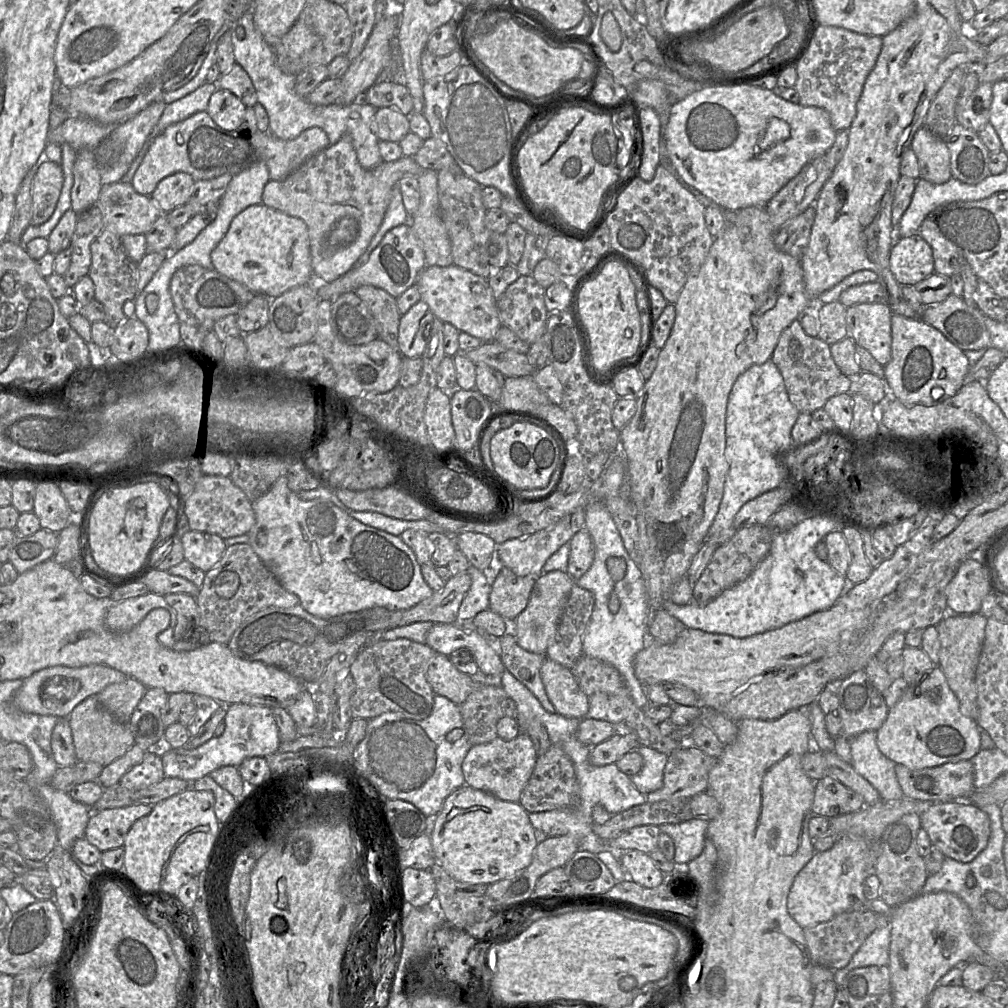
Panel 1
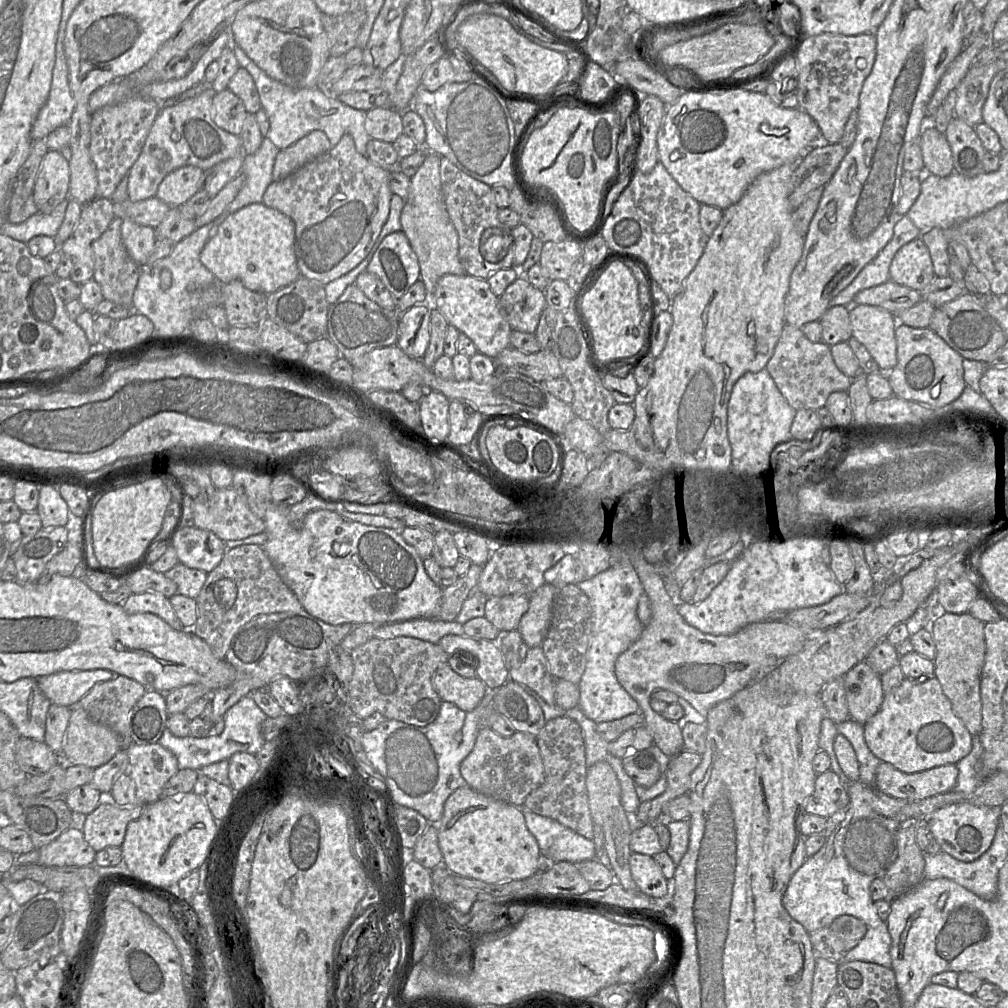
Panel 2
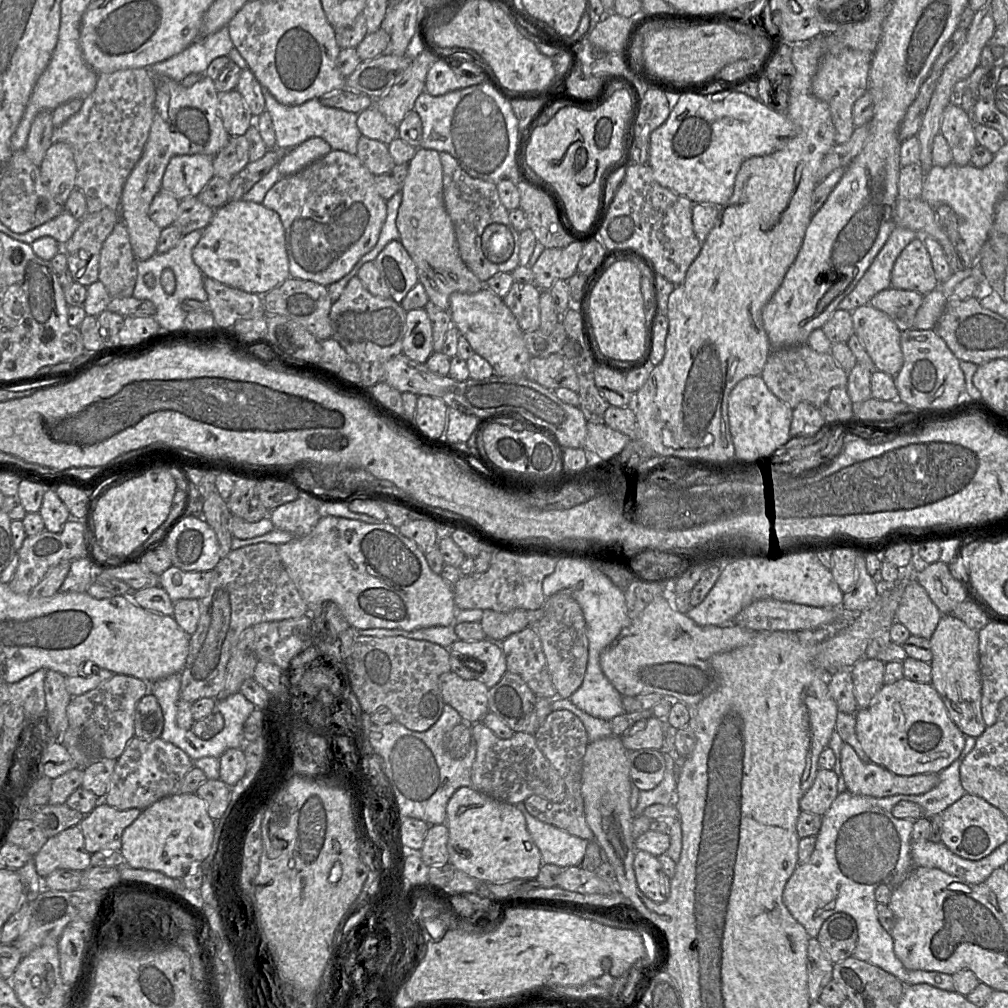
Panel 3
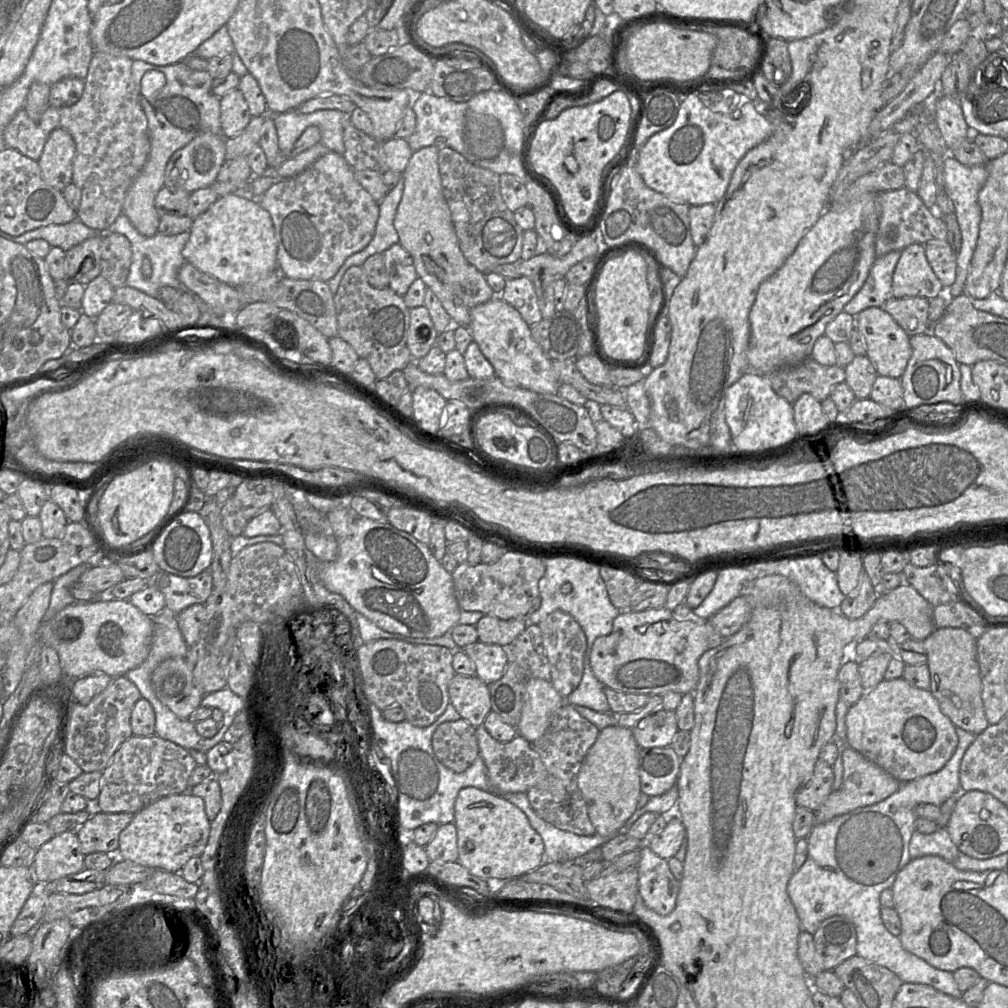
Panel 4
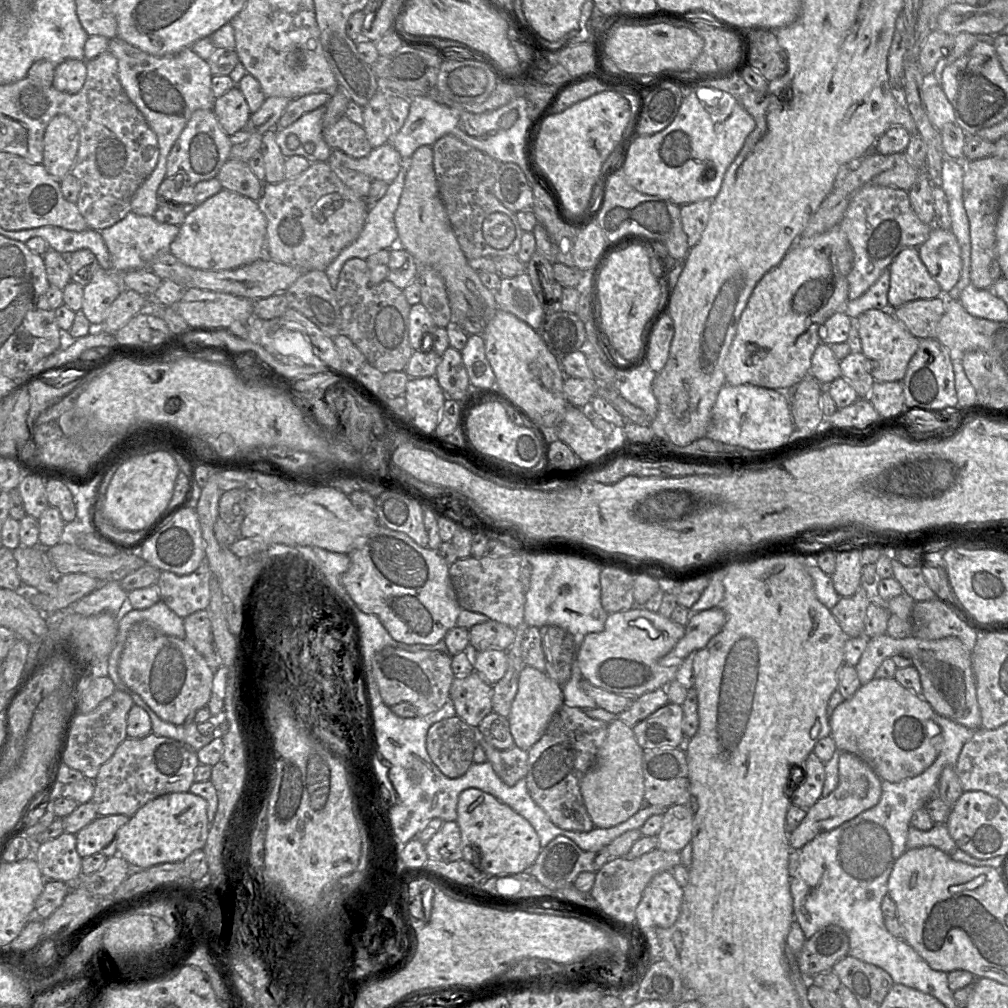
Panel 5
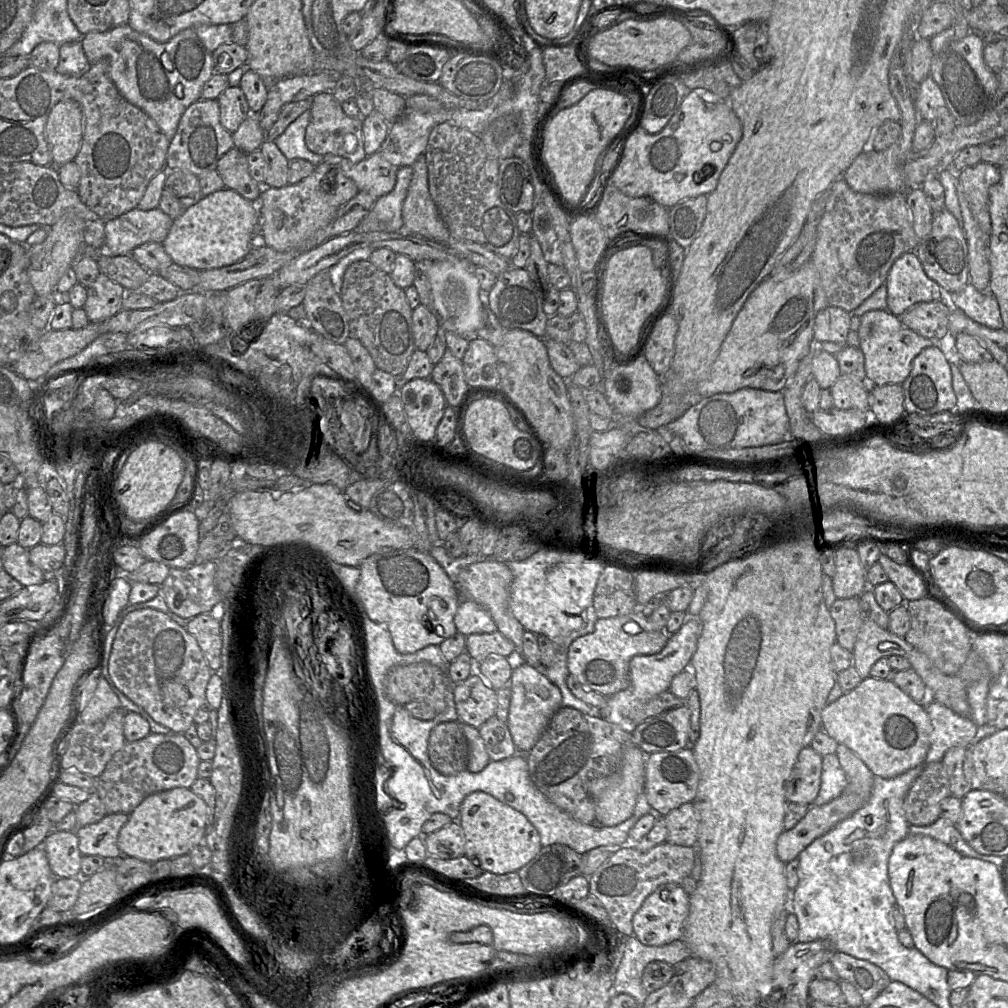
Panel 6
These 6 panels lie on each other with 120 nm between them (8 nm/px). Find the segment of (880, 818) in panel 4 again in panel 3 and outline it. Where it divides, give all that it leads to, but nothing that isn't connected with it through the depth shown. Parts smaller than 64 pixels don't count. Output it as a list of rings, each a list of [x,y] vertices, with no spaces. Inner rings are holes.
[[[965,735],[965,745],[964,748],[960,754],[960,756],[952,762],[947,768],[940,771],[938,773],[938,784],[931,789],[930,791],[919,794],[919,795],[894,795],[894,796],[887,796],[883,798],[874,798],[870,796],[861,796],[852,794],[849,791],[844,791],[840,794],[838,794],[837,798],[834,800],[828,811],[822,816],[822,825],[820,828],[819,833],[816,836],[816,844],[813,853],[811,854],[811,857],[809,858],[808,862],[804,864],[799,864],[797,868],[795,869],[792,876],[787,881],[784,891],[783,891],[783,902],[786,905],[786,907],[789,909],[792,916],[806,929],[807,933],[811,938],[817,938],[819,931],[823,925],[823,923],[833,914],[838,912],[843,912],[851,915],[857,924],[858,929],[858,939],[857,939],[857,945],[852,953],[852,957],[865,961],[867,963],[870,963],[872,965],[875,965],[877,967],[882,968],[883,970],[889,972],[890,974],[894,975],[896,978],[898,978],[904,985],[913,985],[913,984],[919,984],[919,983],[926,983],[929,985],[932,985],[936,988],[946,990],[949,992],[955,991],[955,986],[953,982],[953,977],[950,974],[937,972],[937,971],[924,971],[924,970],[909,970],[904,967],[902,962],[898,959],[894,952],[894,940],[892,938],[892,935],[888,933],[880,924],[878,920],[878,915],[876,912],[876,899],[875,899],[875,890],[876,888],[881,884],[889,885],[891,881],[896,877],[896,879],[899,879],[903,875],[907,875],[910,869],[913,867],[912,865],[912,859],[911,859],[911,844],[912,844],[912,829],[915,821],[912,821],[910,819],[898,819],[895,818],[892,815],[892,808],[900,801],[911,801],[914,803],[917,803],[919,806],[921,806],[923,810],[923,817],[931,818],[936,814],[941,814],[947,807],[952,805],[954,802],[959,800],[966,791],[964,790],[963,786],[961,785],[960,781],[960,765],[966,755],[973,749],[976,738]]]

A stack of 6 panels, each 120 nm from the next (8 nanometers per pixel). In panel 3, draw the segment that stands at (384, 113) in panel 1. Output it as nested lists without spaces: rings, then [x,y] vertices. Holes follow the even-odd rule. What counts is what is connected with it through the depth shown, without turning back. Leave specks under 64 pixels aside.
[[[375,107],[358,113],[357,126],[362,135],[381,141],[386,145],[398,137],[398,126],[388,122]]]

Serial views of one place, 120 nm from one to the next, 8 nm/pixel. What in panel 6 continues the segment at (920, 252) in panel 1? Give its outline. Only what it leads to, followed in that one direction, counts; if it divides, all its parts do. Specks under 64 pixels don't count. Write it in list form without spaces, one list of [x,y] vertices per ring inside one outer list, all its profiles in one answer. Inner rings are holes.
[[[915,251],[903,253],[890,268],[886,278],[887,309],[899,317],[922,302],[945,299],[940,286],[927,277]]]

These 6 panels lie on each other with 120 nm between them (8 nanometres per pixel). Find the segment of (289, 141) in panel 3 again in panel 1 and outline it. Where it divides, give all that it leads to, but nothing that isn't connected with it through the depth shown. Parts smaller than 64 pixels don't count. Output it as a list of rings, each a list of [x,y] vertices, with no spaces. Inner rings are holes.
[[[250,11],[232,21],[228,30],[231,32],[235,61],[245,69],[251,78],[257,94],[257,101],[268,114],[269,132],[273,136],[282,140],[291,140],[309,128],[320,127],[327,134],[330,144],[333,145],[344,133],[348,133],[351,136],[358,161],[363,168],[372,169],[383,162],[374,123],[374,116],[378,108],[362,100],[349,105],[334,103],[321,106],[311,104],[306,97],[296,93],[297,75],[284,72],[279,66],[273,48],[257,30],[253,14]]]

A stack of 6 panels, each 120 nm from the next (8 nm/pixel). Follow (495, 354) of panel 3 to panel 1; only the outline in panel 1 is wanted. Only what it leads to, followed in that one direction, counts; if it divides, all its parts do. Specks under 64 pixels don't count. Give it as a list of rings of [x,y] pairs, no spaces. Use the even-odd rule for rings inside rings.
[[[454,264],[447,267],[426,266],[420,273],[416,285],[421,301],[428,304],[436,318],[483,342],[494,341],[501,322],[498,317],[497,299],[487,278]]]

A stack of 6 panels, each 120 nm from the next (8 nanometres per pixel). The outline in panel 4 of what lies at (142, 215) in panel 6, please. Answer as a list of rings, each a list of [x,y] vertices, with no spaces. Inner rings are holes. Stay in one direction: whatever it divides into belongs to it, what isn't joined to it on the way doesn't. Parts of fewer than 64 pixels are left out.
[[[120,214],[114,223],[109,227],[107,232],[119,233],[126,236],[132,245],[132,262],[126,281],[127,286],[135,288],[154,298],[158,298],[158,291],[164,286],[171,286],[182,291],[183,293],[192,293],[178,279],[179,269],[184,263],[187,262],[182,254],[182,251],[190,238],[189,231],[172,236],[156,233],[154,236],[146,237],[137,231],[130,219],[125,214]],[[144,258],[149,258],[151,262],[152,274],[149,278],[144,277],[141,271]]]

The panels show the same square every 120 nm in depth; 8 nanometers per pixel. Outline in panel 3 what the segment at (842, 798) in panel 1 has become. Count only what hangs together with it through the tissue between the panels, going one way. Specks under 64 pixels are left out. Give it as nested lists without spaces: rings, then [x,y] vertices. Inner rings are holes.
[[[818,769],[812,787],[800,800],[801,811],[823,816],[839,794],[837,784],[838,776],[834,770]]]

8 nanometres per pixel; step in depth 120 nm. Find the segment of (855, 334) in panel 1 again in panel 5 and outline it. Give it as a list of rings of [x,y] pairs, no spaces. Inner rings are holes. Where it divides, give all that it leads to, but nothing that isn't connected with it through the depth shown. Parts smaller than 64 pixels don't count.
[[[869,309],[856,320],[862,353],[870,362],[870,374],[877,382],[901,382],[908,363],[916,353],[920,339],[913,336],[893,315],[891,310]]]

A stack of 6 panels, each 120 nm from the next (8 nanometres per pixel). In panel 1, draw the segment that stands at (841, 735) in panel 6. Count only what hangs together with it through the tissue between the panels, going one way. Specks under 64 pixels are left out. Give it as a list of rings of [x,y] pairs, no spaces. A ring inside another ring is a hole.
[[[935,666],[917,686],[909,686],[876,731],[876,743],[883,755],[910,769],[924,769],[948,762],[970,760],[981,749],[977,722],[964,716],[942,669]]]

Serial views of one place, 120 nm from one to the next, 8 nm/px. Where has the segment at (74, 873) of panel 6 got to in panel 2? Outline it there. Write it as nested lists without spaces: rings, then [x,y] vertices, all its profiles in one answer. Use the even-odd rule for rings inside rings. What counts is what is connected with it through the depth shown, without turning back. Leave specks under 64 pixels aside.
[[[70,827],[48,845],[39,849],[37,864],[46,867],[91,866],[96,851],[85,841],[79,828]]]

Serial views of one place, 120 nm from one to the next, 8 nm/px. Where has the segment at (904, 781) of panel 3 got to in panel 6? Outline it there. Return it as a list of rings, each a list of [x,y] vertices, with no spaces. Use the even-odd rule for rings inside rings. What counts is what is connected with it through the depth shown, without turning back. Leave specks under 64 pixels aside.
[[[843,744],[837,745],[835,755],[846,774],[847,785],[834,800],[821,806],[809,806],[805,816],[793,828],[787,831],[784,830],[779,835],[776,842],[776,854],[785,864],[796,859],[816,838],[824,835],[839,822],[859,810],[868,802],[871,796],[874,775],[859,756]]]

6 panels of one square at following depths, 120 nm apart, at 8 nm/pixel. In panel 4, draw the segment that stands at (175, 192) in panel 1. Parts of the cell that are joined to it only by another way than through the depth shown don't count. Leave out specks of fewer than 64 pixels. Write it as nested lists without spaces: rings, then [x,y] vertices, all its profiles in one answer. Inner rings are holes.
[[[205,132],[196,136],[186,146],[175,151],[165,169],[164,185],[169,188],[184,189],[189,193],[210,187],[226,160],[225,141],[226,138],[222,134]]]

